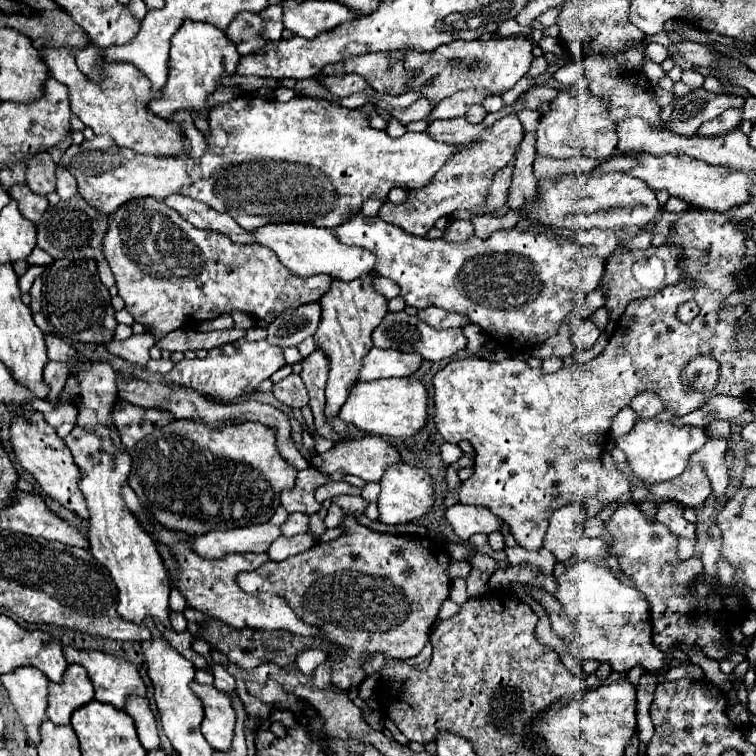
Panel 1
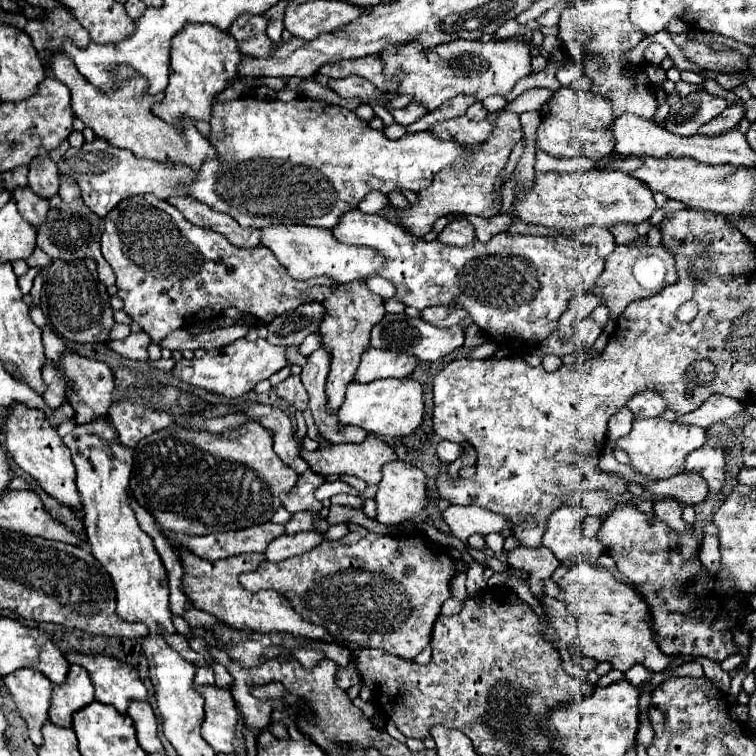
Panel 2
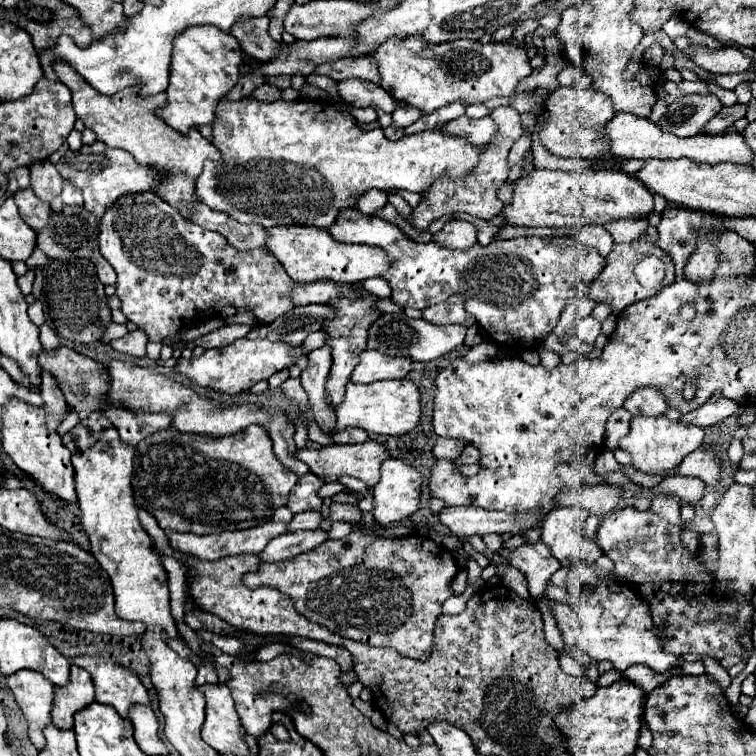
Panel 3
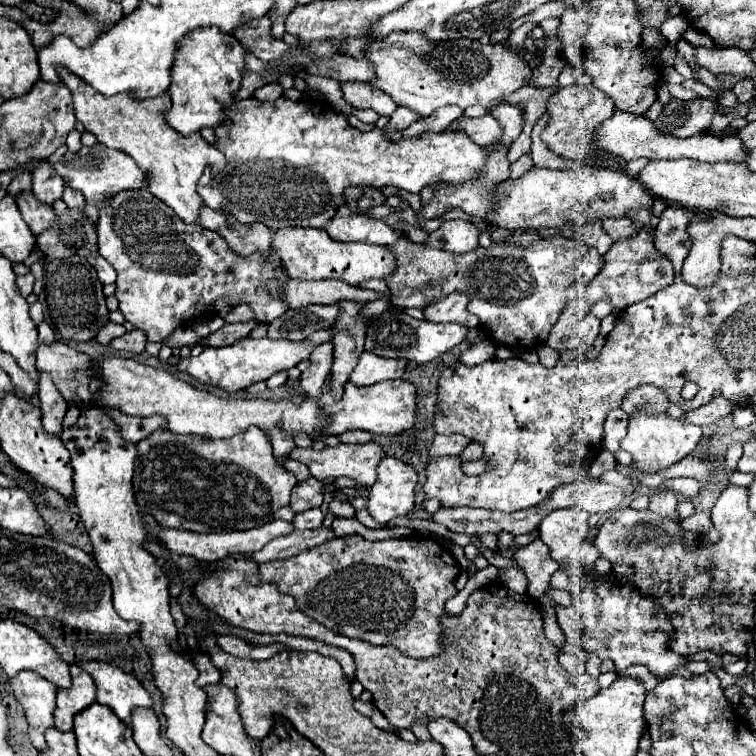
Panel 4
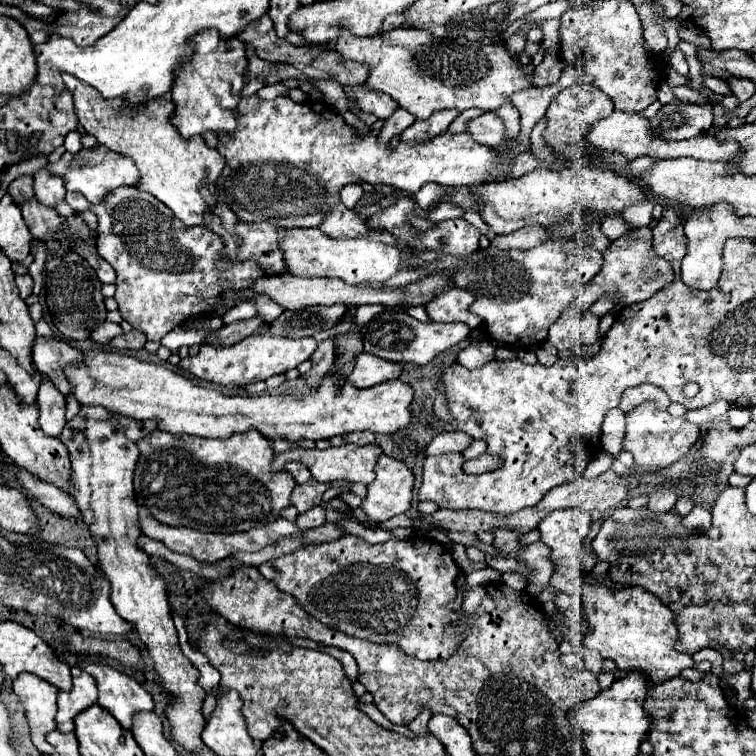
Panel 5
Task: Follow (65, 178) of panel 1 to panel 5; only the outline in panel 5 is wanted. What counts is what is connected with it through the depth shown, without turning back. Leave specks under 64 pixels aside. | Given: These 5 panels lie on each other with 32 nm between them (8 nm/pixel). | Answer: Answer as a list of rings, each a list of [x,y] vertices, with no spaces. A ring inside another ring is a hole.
[[[120,188],[114,190],[104,202],[92,206],[80,192],[66,192],[64,196],[66,204],[72,206],[76,212],[94,210],[98,216],[98,254],[112,264],[116,270],[116,302],[122,318],[130,322],[136,330],[142,330],[148,340],[160,342],[164,334],[174,330],[178,324],[184,324],[186,320],[202,318],[214,314],[216,302],[226,292],[242,292],[256,284],[258,278],[270,276],[256,264],[254,260],[246,262],[230,262],[222,258],[224,242],[218,234],[204,230],[202,226],[184,226],[178,218],[174,218],[172,210],[164,206],[160,200],[156,200],[152,194],[138,190],[138,188]]]

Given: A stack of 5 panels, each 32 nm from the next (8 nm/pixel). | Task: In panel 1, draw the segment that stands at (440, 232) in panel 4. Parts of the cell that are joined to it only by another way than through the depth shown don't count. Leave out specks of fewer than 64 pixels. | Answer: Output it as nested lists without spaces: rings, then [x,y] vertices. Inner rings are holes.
[[[454,220],[454,222],[448,226],[444,238],[452,240],[452,242],[464,242],[464,240],[468,240],[472,234],[474,234],[474,226],[472,226],[470,220]]]

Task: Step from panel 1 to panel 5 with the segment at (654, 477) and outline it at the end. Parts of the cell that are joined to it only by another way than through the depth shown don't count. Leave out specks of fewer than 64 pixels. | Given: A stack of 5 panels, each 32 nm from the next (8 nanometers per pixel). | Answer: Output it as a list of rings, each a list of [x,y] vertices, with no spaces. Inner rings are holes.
[[[648,402],[648,406],[638,406],[636,410],[628,412],[626,422],[628,426],[626,426],[622,448],[634,456],[636,468],[646,472],[662,470],[678,462],[696,446],[700,438],[700,428],[696,424],[688,422],[686,418],[672,418],[666,410],[656,410],[654,402]]]

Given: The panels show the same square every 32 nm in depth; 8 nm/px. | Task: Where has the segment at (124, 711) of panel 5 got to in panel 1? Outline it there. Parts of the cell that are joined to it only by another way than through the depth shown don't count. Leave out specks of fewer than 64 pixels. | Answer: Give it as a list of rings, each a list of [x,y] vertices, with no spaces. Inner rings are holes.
[[[72,644],[64,646],[64,656],[70,664],[80,664],[86,668],[88,672],[88,678],[92,680],[94,684],[94,698],[100,700],[100,702],[108,702],[116,708],[124,708],[124,700],[130,696],[130,694],[140,694],[144,696],[146,694],[146,686],[138,674],[138,666],[132,664],[132,662],[126,662],[124,658],[120,656],[112,656],[112,654],[104,654],[104,652],[98,652],[98,650],[80,650]]]

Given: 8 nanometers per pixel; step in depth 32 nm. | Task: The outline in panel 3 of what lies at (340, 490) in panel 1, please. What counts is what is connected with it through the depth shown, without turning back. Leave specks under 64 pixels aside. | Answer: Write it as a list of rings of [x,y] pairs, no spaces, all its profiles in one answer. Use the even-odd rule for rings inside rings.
[[[326,482],[318,490],[318,496],[320,496],[320,498],[332,498],[332,496],[338,494],[338,492],[348,492],[348,488],[342,486],[340,482]]]

